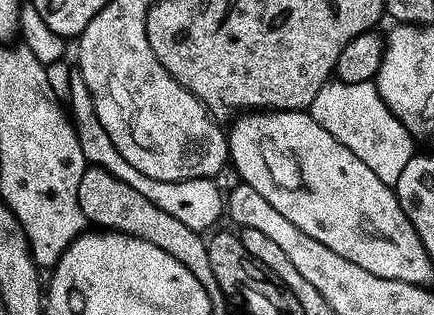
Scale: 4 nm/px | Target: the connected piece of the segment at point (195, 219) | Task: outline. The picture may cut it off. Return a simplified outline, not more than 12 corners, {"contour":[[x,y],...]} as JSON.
{"contour":[[77,65],[71,122],[88,164],[205,233],[225,213],[216,180],[153,180],[113,147]]}

